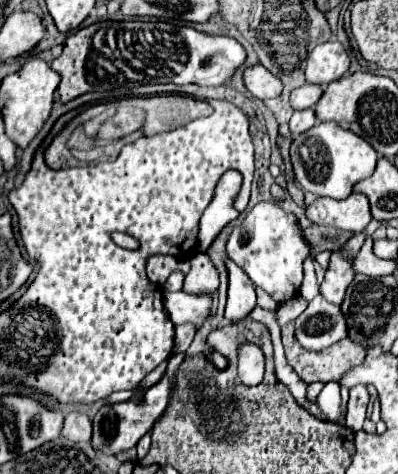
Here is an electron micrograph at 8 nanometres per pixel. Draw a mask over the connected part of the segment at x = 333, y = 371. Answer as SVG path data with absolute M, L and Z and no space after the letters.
M294 322L282 328L282 342L290 366L304 382L340 380L348 370L360 366L366 358L366 350L362 346L356 348L350 338L344 338L322 352L304 350L294 338Z

